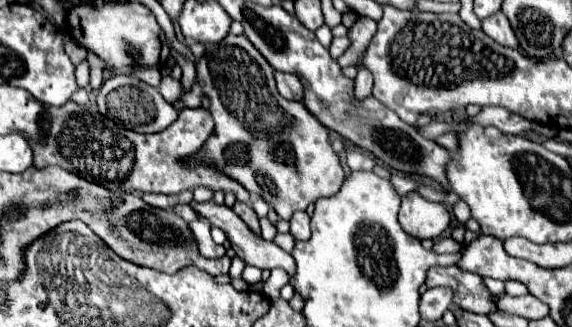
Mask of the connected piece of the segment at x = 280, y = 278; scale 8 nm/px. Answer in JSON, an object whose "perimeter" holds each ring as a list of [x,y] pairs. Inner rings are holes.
{"perimeter":[[[273,269],[271,277],[263,283],[263,293],[269,297],[269,301],[279,299],[279,289],[289,283],[289,275],[283,269]]]}

